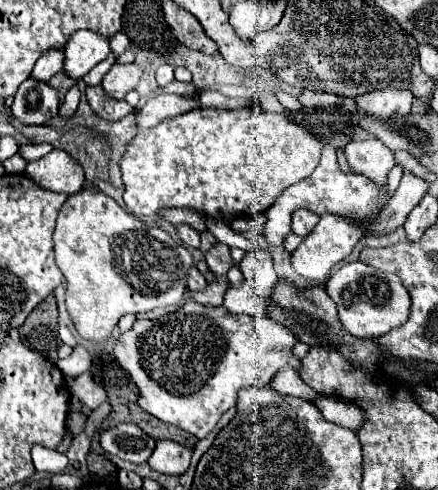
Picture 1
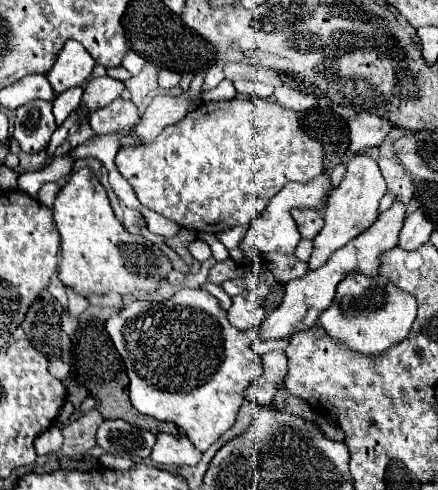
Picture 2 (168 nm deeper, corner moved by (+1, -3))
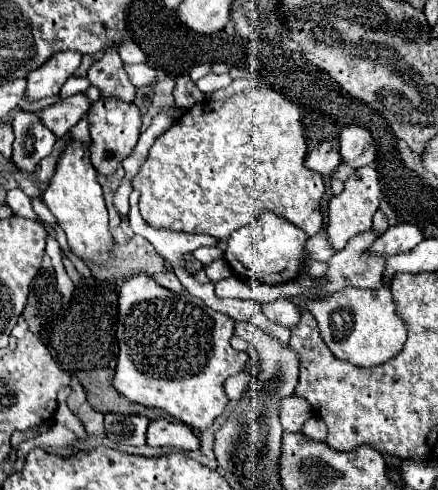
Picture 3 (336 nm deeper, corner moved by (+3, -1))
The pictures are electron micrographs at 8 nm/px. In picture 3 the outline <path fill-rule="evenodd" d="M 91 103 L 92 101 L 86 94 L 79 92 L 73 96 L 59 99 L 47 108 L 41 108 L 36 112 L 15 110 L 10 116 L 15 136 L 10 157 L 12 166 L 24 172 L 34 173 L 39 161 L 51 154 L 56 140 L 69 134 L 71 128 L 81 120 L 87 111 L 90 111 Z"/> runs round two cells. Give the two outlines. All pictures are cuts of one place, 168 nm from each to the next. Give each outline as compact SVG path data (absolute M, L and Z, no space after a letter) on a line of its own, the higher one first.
M79 92L73 96L59 99L47 108L34 112L41 124L51 130L58 139L69 134L71 128L90 111L92 101L86 94Z
M17 109L10 119L15 136L10 157L12 166L34 173L39 161L51 154L58 138L40 123L32 111Z

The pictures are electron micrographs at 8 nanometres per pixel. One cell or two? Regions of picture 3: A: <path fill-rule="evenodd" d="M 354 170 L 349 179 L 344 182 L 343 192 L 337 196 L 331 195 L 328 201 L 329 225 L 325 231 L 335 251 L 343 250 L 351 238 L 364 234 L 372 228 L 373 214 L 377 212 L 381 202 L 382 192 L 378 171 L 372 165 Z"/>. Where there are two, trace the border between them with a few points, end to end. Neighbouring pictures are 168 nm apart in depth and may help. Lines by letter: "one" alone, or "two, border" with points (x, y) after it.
A: one

